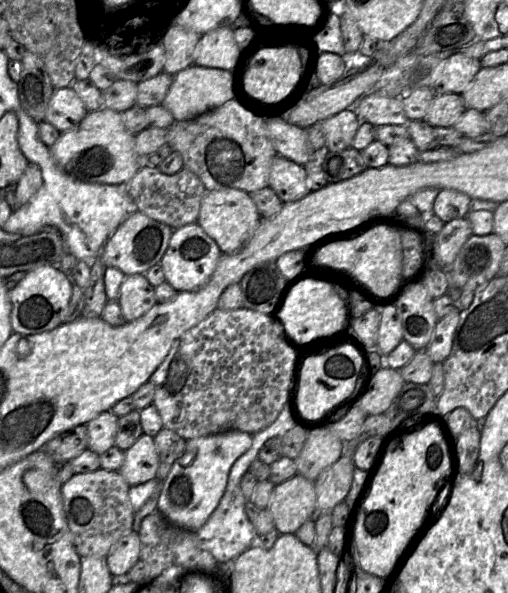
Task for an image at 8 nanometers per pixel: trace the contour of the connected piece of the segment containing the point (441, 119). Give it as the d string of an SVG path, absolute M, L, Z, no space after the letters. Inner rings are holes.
M461 94L435 95L424 120L433 127L453 127L465 110Z

